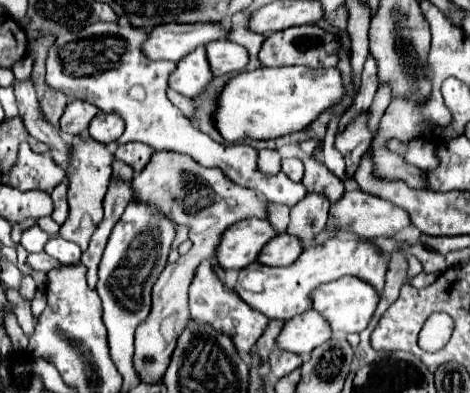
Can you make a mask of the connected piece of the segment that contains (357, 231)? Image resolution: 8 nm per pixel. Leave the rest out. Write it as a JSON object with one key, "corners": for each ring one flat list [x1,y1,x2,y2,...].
{"corners":[[346,191,344,197,330,207,330,217,328,217,328,225,326,229,334,229,340,227,342,231,350,231,362,239,394,239,398,235,398,231,402,231,404,227,410,227,410,215,406,213,406,209,384,201,382,197,374,197,370,193,364,191]]}

